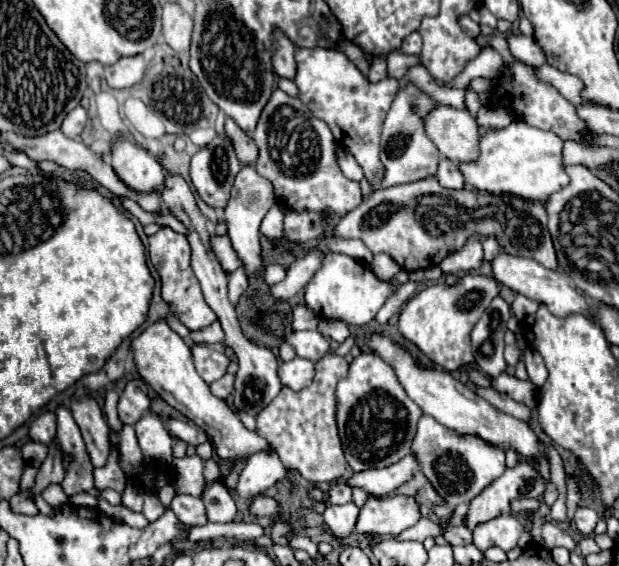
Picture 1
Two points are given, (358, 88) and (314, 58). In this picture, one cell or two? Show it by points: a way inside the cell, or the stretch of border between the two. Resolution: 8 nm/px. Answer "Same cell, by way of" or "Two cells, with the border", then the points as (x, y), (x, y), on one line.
Same cell, by way of (337, 76)

